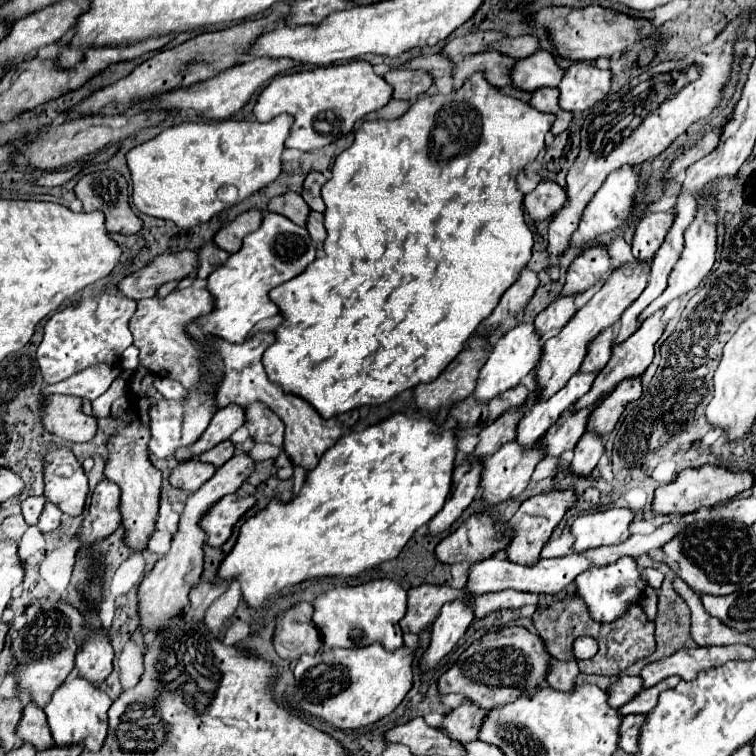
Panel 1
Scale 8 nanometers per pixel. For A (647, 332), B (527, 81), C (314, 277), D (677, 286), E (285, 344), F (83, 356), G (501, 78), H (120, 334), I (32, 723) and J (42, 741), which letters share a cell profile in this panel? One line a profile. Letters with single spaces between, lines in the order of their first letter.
A
B
C E
D
F H
G
I J

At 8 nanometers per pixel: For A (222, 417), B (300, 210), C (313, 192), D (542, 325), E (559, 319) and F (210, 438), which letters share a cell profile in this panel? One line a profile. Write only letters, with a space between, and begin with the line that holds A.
A F
B
C
D E

